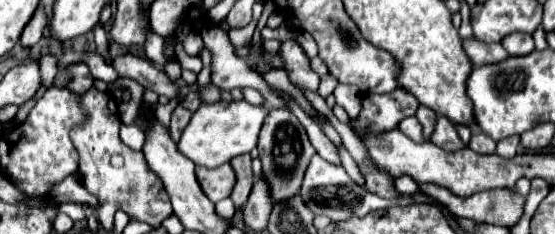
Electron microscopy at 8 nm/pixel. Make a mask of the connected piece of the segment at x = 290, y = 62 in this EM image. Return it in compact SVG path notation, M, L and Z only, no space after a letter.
M295 40L283 42L279 48L279 56L283 58L283 70L297 88L317 92L319 76L309 68L309 58L303 54L301 46Z

